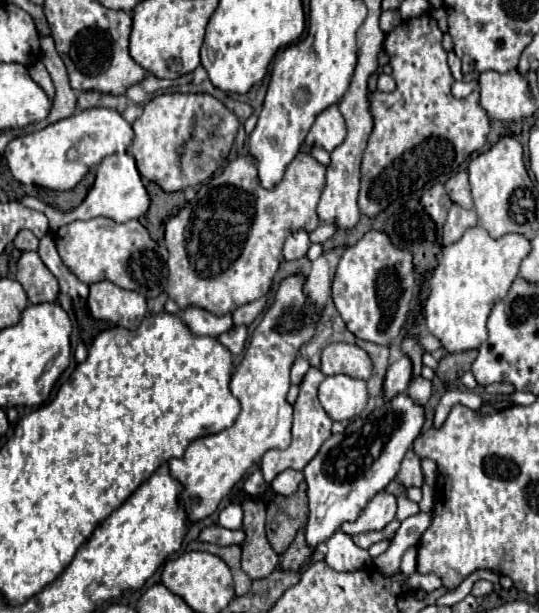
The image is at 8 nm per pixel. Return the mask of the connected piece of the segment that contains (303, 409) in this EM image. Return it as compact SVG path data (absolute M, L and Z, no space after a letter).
M310 367L304 381L300 383L300 395L294 403L294 423L292 423L292 443L288 449L284 451L268 451L262 457L262 465L260 471L264 475L266 483L272 483L272 479L282 473L284 469L304 469L304 465L318 453L320 445L332 435L332 419L326 415L326 411L322 409L320 401L318 401L318 387L320 383L326 379L326 375L318 369L318 367Z

